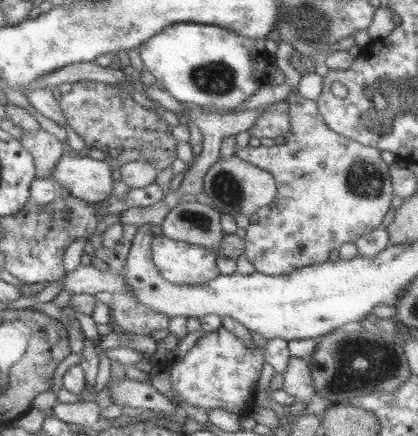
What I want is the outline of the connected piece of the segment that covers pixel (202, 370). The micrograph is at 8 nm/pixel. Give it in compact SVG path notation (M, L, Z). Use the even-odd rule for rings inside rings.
M220 326L215 331L204 333L177 363L164 361L159 364L159 368L169 373L171 392L177 400L205 409L222 408L240 417L243 410L247 408L249 400L253 400L257 386L255 381L260 377L263 363L263 350L257 347L254 350L248 350L238 338L235 338L234 334Z

